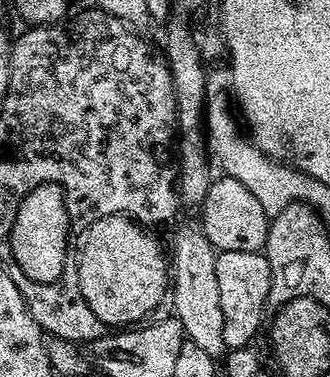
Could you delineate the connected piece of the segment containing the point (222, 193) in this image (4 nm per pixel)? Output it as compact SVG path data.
M226 176L214 179L201 207L201 229L209 244L219 252L260 252L267 245L269 216L245 184Z

